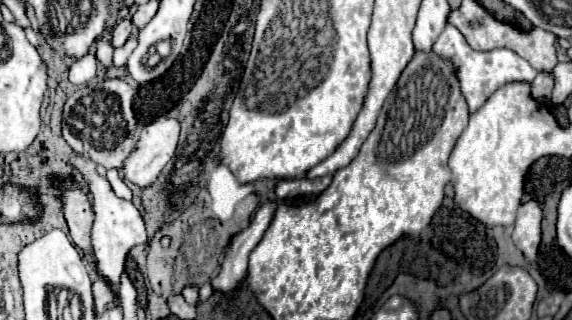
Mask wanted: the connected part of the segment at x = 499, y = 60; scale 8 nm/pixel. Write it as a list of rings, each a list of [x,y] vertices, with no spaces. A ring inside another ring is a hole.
[[[446,24],[440,38],[434,42],[432,52],[454,64],[454,72],[456,72],[462,96],[466,98],[470,112],[476,112],[482,104],[486,104],[488,96],[492,96],[492,92],[496,92],[496,88],[502,88],[508,82],[532,82],[538,74],[524,58],[520,58],[516,52],[512,52],[508,48],[498,48],[492,52],[472,50],[470,44],[466,42],[466,38],[460,34],[460,30],[452,24]]]

